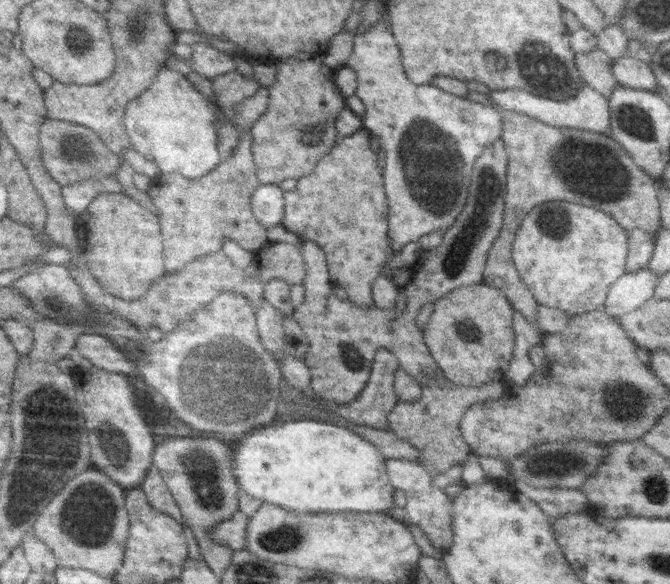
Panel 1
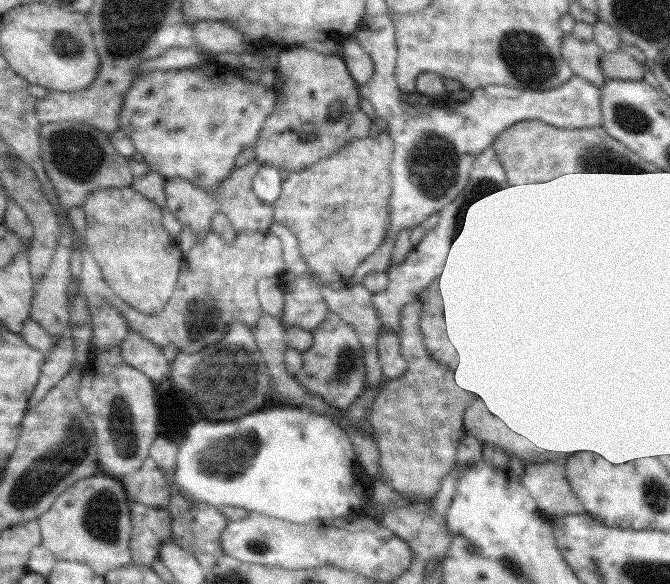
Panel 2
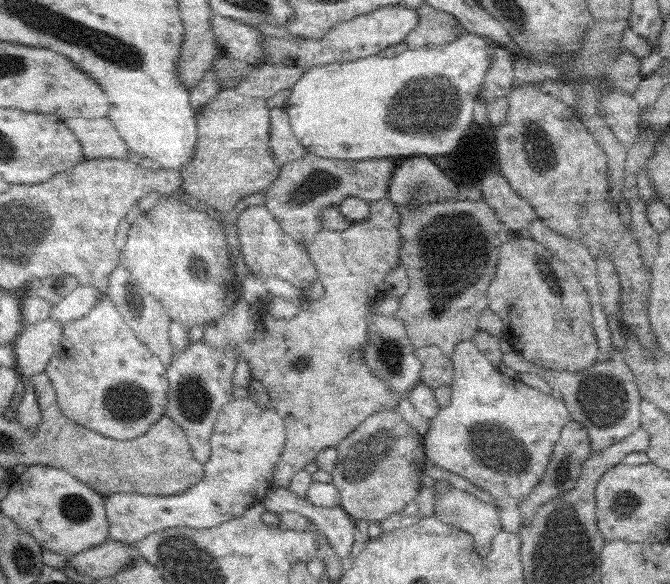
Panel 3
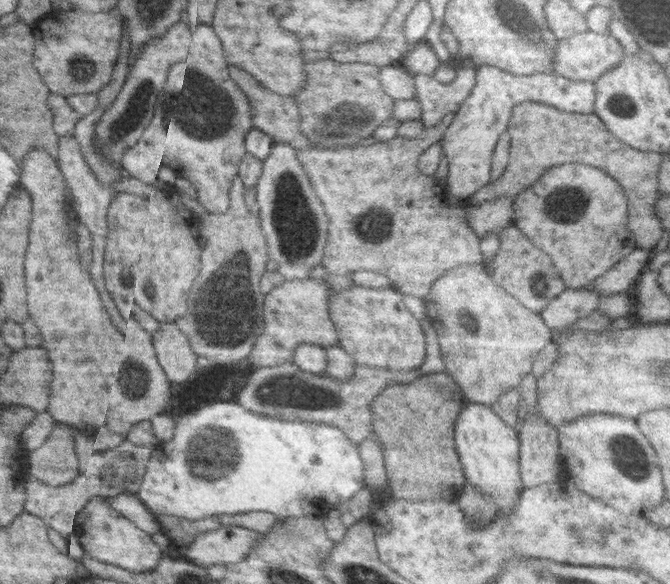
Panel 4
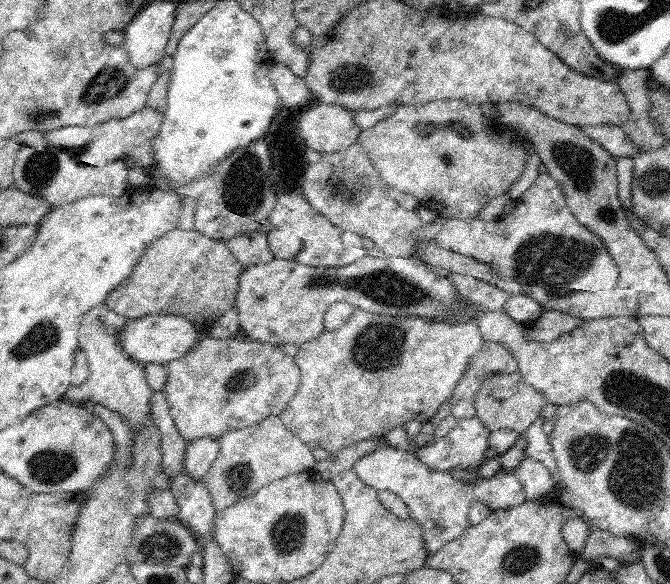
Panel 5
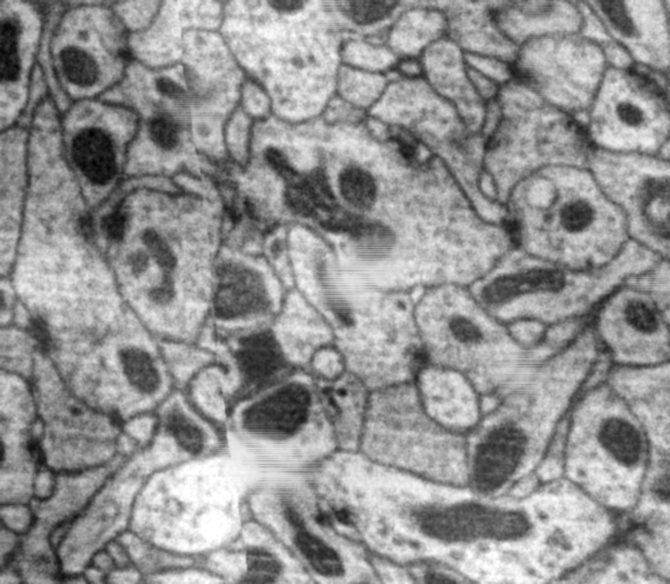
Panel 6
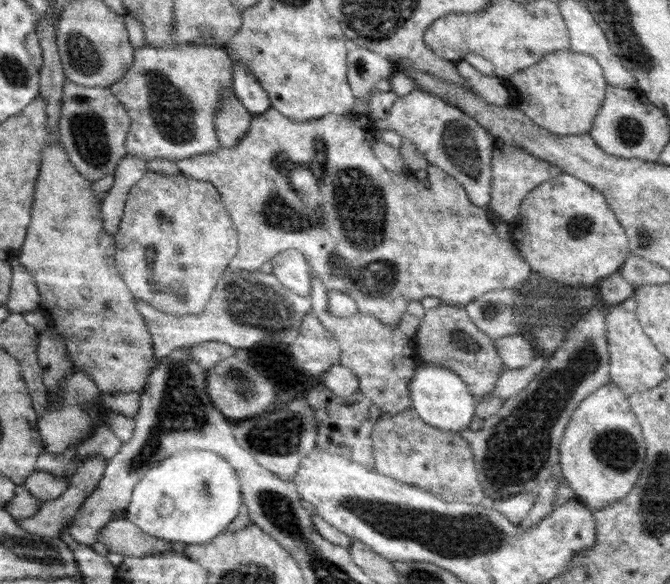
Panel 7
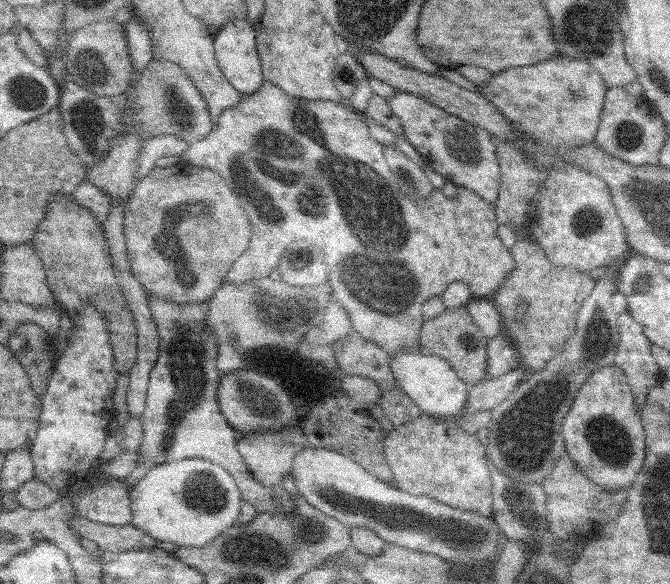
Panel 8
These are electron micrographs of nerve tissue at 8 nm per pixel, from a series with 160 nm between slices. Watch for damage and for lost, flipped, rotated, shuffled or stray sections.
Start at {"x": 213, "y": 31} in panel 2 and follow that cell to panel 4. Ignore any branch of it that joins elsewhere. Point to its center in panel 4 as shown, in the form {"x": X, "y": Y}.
{"x": 245, "y": 18}

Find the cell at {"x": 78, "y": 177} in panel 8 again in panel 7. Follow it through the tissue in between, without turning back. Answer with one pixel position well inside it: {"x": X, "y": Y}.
{"x": 0, "y": 177}

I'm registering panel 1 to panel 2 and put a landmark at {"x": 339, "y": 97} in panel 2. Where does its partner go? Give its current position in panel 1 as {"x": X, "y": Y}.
{"x": 339, "y": 103}

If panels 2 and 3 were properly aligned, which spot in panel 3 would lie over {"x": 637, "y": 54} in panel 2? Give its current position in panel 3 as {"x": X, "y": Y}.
{"x": 69, "y": 577}

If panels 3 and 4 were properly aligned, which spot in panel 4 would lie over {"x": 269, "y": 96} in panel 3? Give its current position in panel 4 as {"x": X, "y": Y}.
{"x": 388, "y": 494}

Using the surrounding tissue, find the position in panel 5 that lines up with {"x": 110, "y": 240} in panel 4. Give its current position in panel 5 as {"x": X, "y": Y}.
{"x": 494, "y": 120}

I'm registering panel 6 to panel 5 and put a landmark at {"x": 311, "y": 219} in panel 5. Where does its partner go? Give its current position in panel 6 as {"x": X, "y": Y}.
{"x": 279, "y": 324}

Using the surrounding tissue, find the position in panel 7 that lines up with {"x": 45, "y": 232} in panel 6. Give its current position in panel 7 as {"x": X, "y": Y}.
{"x": 44, "y": 219}

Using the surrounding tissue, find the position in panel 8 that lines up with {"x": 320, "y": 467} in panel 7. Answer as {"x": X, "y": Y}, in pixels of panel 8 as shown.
{"x": 323, "y": 469}

